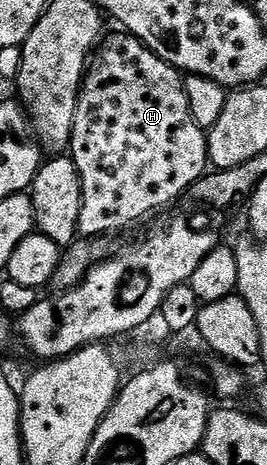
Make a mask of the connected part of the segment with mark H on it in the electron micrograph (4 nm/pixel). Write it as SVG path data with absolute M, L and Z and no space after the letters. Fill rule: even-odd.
M108 34L101 39L84 73L74 110L70 157L80 171L81 214L77 226L84 238L100 238L108 234L104 232L132 228L139 220L170 207L210 168L208 137L205 129L194 122L194 114L190 114L180 69L158 58L143 40L131 34L119 35Z

